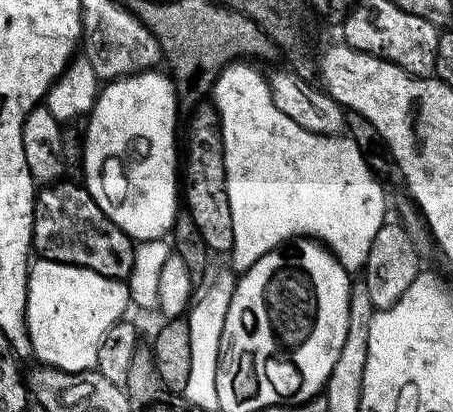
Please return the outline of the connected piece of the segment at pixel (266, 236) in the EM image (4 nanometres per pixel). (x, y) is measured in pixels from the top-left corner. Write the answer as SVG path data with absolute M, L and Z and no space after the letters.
M234 62L230 64L229 67L221 72L221 76L217 79L217 84L211 93L211 103L217 109L217 119L221 126L223 162L227 170L227 198L231 202L231 222L235 226L235 242L231 253L231 259L233 259L232 271L237 274L246 272L251 266L255 266L255 262L259 262L259 258L263 258L263 254L267 254L273 248L282 247L282 245L294 238L312 238L321 241L349 273L360 273L367 262L367 254L371 250L371 242L375 242L375 234L379 234L379 230L387 222L387 216L385 216L385 192L381 189L380 182L373 177L373 172L369 169L369 164L365 161L365 156L361 153L360 146L355 141L348 140L348 135L320 136L311 130L303 130L303 126L291 122L291 118L287 118L287 114L283 114L283 110L279 110L279 106L275 106L273 91L269 89L268 79L264 75L260 76L252 67L256 68L249 62Z

